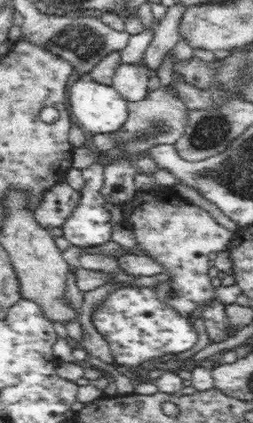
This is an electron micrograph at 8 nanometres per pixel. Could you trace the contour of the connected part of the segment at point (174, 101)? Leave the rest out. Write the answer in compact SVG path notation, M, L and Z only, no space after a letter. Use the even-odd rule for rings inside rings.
M179 40L172 50L172 54L179 59L166 56L163 58L161 66L154 70L156 77L160 80L160 88L149 92L148 95L141 100L128 101L127 120L117 132L114 132L117 139L121 141L117 147L121 152L123 151L125 157L135 153L146 152L149 148L156 145L173 145L185 134L189 110L180 98L167 92L165 88L174 79L172 76L173 62L176 60L189 61L189 58L193 56L193 51L191 50L191 46L187 46L187 42L179 42Z

